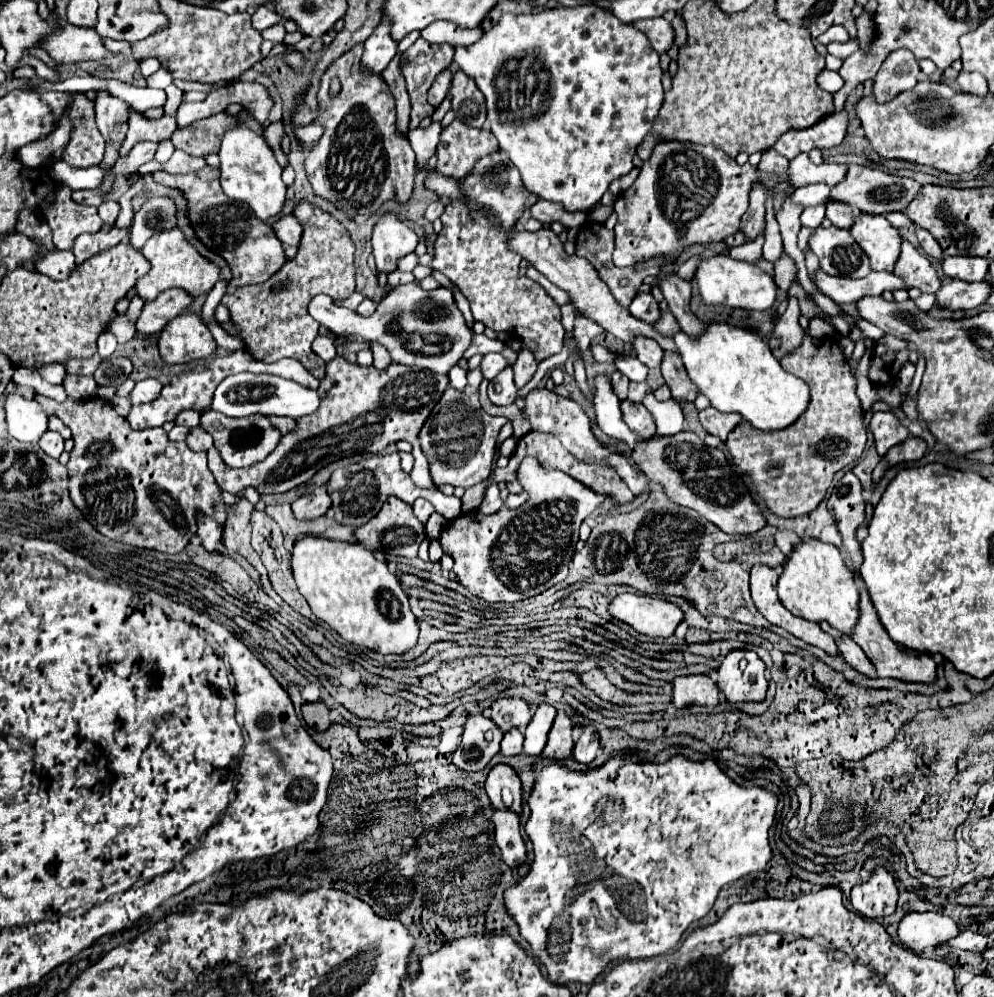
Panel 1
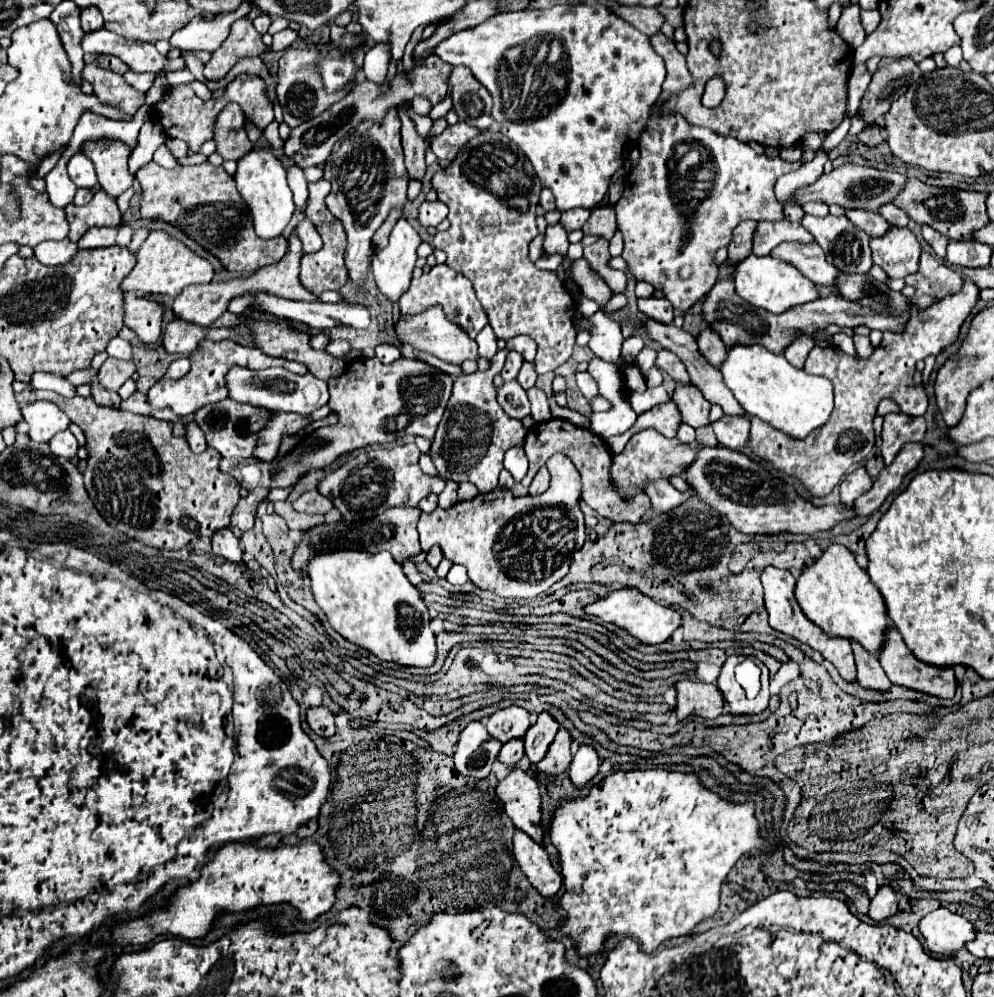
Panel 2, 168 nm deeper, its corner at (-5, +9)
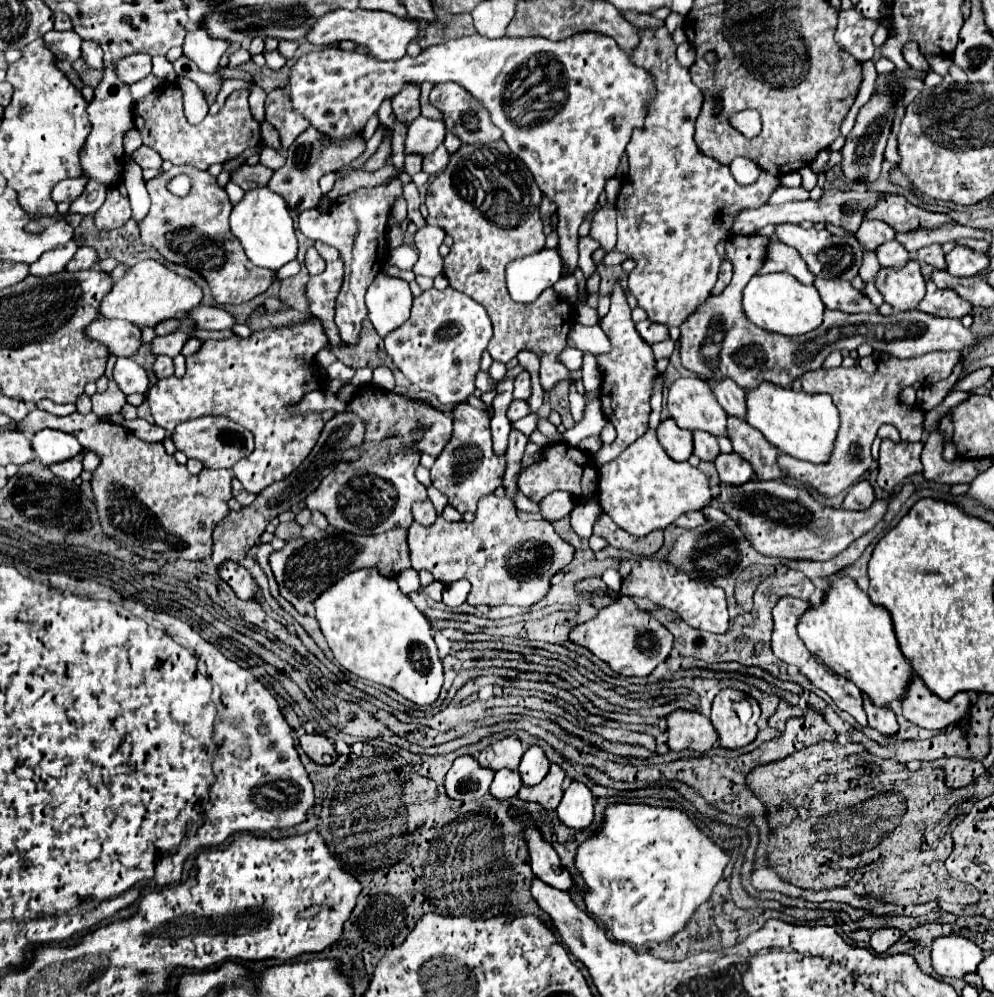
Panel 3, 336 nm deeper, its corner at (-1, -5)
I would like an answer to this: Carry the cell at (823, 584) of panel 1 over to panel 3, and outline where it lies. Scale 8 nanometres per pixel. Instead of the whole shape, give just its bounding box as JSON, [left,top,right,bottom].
[797,576,913,706]

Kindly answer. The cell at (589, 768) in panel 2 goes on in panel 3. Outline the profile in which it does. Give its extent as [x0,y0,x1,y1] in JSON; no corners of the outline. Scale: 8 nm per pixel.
[557,780,593,830]

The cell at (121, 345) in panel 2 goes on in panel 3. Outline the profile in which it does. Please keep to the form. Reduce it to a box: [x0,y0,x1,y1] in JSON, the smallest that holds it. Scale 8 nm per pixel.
[113,358,149,394]

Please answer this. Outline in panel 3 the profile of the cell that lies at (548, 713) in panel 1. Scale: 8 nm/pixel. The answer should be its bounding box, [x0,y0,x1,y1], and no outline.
[517,746,549,786]

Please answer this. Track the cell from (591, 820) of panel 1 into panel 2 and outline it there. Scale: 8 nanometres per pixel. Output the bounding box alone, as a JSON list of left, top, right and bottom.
[551,768,769,956]

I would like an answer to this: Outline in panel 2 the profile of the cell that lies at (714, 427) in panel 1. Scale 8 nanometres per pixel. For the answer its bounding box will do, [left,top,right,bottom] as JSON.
[713,418,749,452]

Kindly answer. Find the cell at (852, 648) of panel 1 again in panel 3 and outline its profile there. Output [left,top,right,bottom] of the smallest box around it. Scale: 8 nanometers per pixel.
[863,692,899,734]

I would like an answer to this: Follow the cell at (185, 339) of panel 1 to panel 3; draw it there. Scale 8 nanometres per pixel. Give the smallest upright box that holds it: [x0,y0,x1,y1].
[153,356,173,378]

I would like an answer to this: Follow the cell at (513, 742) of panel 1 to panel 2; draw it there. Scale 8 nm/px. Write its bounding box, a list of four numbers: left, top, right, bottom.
[499,740,523,768]

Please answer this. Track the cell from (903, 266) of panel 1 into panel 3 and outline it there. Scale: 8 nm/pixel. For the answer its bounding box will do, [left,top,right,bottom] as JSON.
[919,280,973,318]

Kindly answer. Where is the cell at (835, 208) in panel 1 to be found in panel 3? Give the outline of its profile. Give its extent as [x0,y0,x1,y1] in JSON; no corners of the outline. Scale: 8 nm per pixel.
[875,240,911,268]

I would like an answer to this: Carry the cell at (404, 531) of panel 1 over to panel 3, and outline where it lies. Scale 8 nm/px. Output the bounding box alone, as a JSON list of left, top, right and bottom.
[269,528,411,614]

